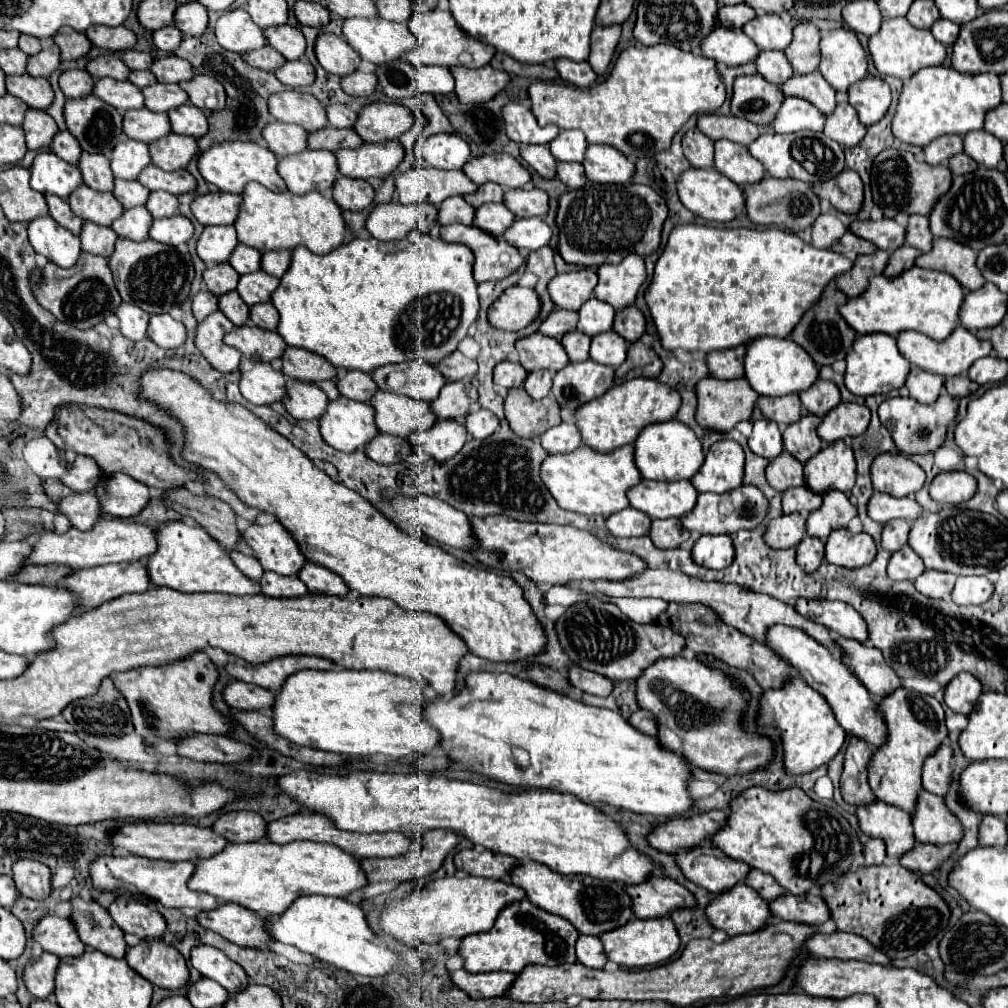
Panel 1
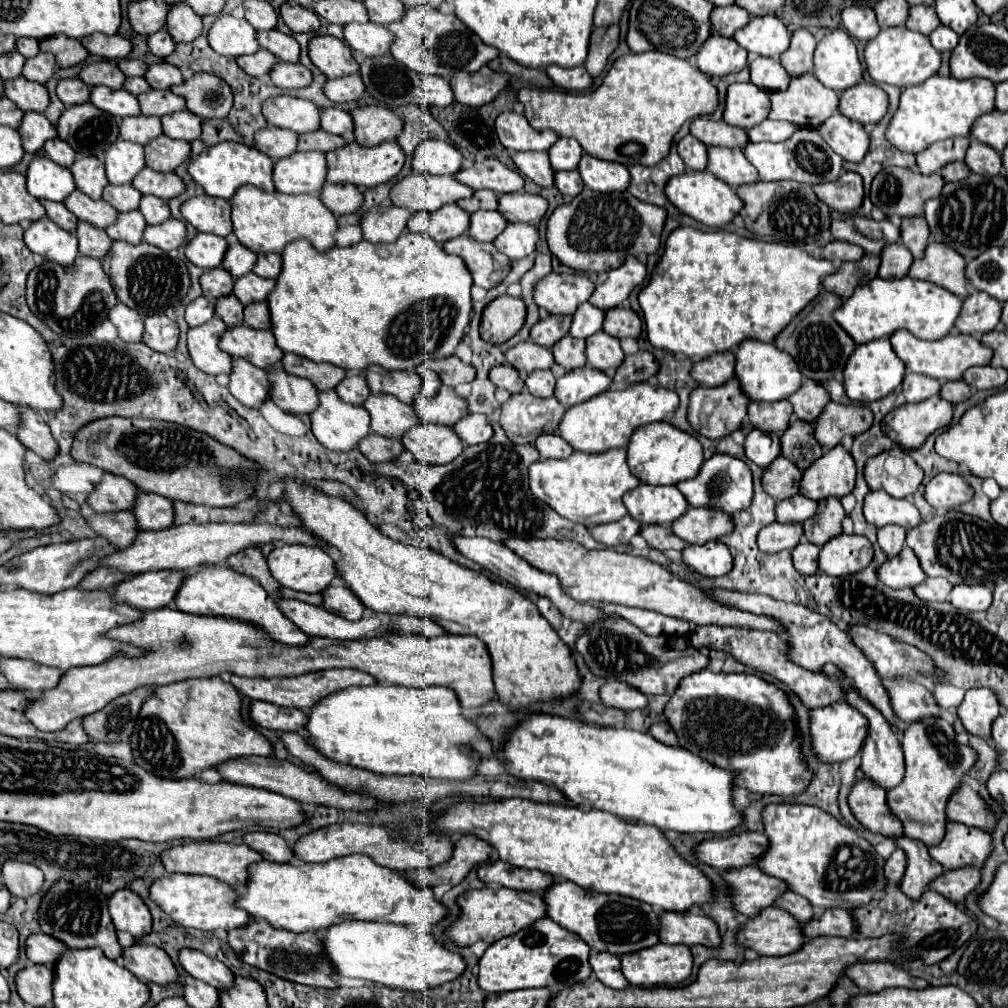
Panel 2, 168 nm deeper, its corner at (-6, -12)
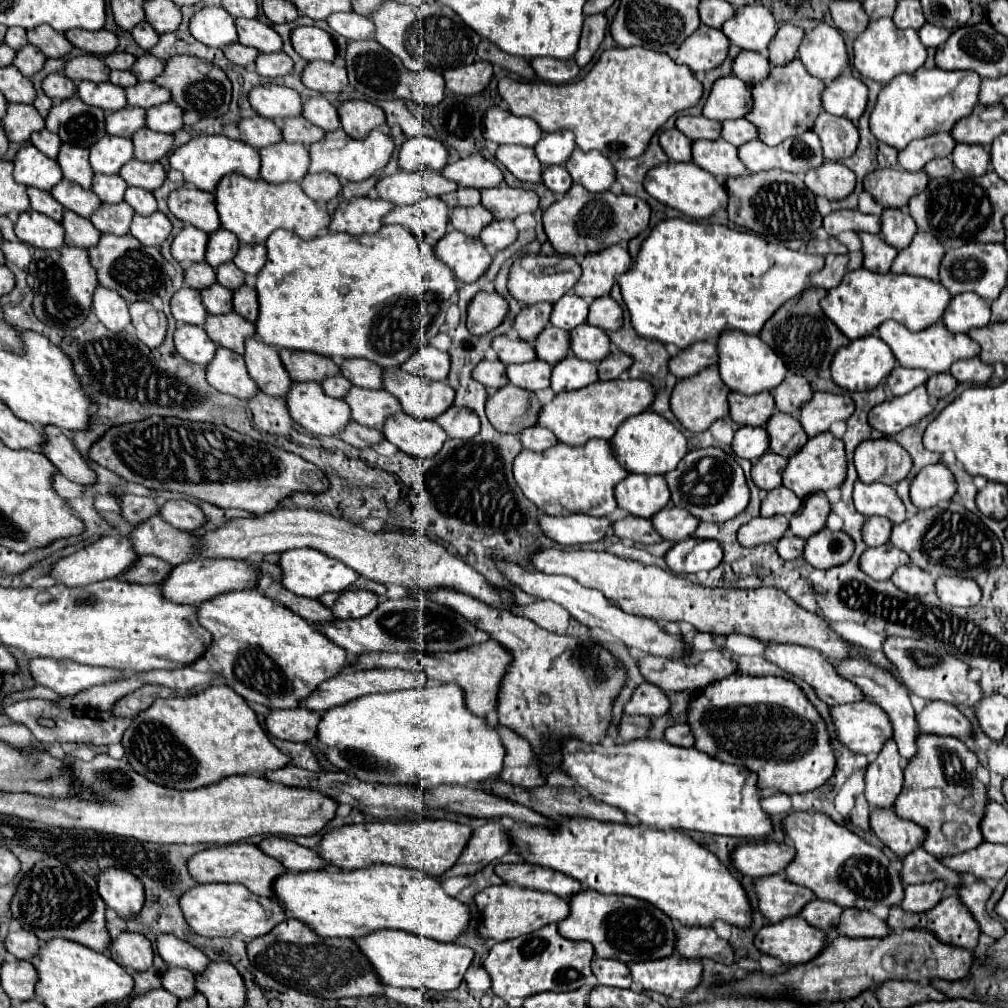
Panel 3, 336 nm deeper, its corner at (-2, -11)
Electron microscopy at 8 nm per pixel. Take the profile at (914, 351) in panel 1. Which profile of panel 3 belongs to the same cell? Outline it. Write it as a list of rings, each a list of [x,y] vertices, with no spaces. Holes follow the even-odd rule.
[[[885,321],[879,327],[879,337],[891,347],[891,351],[893,351],[895,359],[899,361],[899,365],[913,367],[913,369],[923,369],[923,371],[929,371],[929,375],[947,373],[949,367],[955,361],[959,361],[959,359],[971,359],[971,357],[977,357],[981,353],[979,343],[975,343],[973,339],[969,339],[969,335],[955,335],[955,333],[947,331],[943,327],[943,323],[927,327],[925,331],[913,333],[913,331],[909,331],[905,325],[901,325],[897,321]]]

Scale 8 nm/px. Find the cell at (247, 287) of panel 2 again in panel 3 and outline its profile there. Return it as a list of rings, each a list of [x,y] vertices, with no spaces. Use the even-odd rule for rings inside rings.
[[[233,263],[221,265],[215,273],[217,273],[219,285],[223,285],[223,287],[227,287],[231,291],[235,291],[235,289],[239,289],[239,287],[245,285],[245,273],[241,269],[237,269]]]

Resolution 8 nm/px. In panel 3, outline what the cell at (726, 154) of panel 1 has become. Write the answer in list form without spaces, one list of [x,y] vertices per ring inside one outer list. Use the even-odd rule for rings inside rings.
[[[725,139],[693,141],[693,161],[717,179],[741,177],[747,173],[747,167],[737,155],[737,147],[733,147]]]

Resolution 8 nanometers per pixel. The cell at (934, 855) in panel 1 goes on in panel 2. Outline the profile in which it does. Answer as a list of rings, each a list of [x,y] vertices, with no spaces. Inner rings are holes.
[[[957,868],[931,882],[931,888],[949,898],[959,908],[965,906],[965,898],[979,886],[981,872],[977,868]]]

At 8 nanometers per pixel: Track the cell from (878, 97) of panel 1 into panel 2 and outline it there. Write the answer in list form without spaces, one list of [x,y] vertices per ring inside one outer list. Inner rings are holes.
[[[859,82],[841,92],[839,112],[863,126],[873,126],[887,112],[887,94],[875,84]]]

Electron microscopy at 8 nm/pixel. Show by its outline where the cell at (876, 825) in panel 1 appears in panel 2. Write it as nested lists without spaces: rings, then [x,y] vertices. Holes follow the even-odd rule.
[[[897,838],[895,842],[907,854],[907,872],[903,876],[901,890],[911,900],[919,900],[929,884],[943,874],[943,866],[929,856],[925,844],[921,844],[919,840]]]

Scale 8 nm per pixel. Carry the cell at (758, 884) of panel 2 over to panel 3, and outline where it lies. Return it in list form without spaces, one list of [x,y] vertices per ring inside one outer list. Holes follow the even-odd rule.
[[[781,873],[755,879],[753,887],[759,899],[759,911],[771,923],[777,923],[789,915],[797,915],[805,903],[815,899],[807,887],[787,881]]]

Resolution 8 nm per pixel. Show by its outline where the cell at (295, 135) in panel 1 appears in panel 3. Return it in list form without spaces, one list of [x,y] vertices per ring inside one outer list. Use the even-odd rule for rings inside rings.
[[[259,115],[253,119],[243,119],[239,123],[239,131],[241,131],[241,141],[255,149],[263,149],[283,141],[281,127],[275,121],[259,117]]]

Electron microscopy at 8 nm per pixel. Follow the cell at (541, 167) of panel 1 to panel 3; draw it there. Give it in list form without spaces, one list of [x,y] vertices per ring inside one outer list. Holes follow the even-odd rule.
[[[501,145],[497,149],[497,159],[519,179],[525,183],[539,183],[543,165],[539,163],[535,151],[523,145]]]

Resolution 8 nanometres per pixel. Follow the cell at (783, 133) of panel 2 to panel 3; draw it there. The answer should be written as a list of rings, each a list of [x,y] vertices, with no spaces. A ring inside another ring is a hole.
[[[733,119],[733,121],[725,121],[721,125],[723,125],[721,137],[735,147],[741,147],[747,141],[753,141],[759,137],[757,127],[753,123],[749,123],[747,119]]]

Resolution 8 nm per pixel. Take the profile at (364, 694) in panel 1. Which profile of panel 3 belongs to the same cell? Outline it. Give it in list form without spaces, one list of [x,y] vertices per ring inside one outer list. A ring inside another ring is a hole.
[[[429,685],[421,689],[401,689],[391,693],[371,693],[357,697],[323,713],[317,729],[326,758],[338,769],[369,783],[415,783],[423,789],[437,785],[469,785],[495,777],[503,769],[505,747],[499,733],[485,723],[483,717],[471,715],[465,707],[461,687]]]

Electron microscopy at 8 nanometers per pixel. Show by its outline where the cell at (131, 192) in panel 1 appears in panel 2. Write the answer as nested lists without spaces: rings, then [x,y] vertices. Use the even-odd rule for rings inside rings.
[[[109,184],[105,186],[105,192],[103,192],[103,200],[107,200],[119,212],[137,210],[139,198],[141,198],[141,192],[137,192],[131,184],[119,184],[119,186]]]

